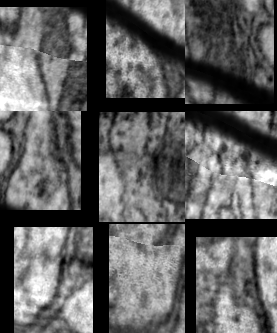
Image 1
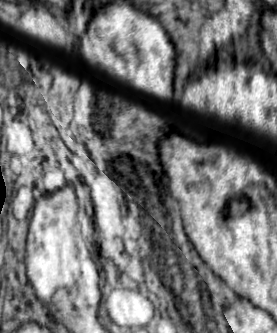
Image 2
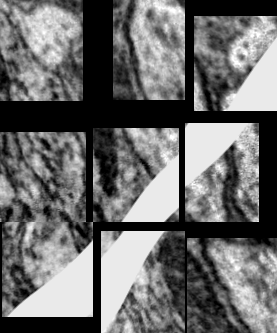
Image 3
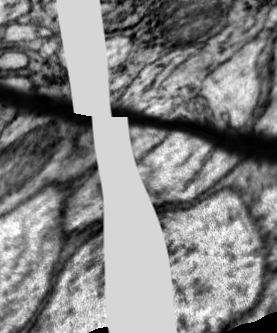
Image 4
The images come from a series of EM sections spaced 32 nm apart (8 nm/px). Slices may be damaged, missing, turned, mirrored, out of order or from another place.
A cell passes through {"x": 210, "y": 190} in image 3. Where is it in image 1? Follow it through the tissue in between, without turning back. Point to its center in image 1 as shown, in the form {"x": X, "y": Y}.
{"x": 24, "y": 238}

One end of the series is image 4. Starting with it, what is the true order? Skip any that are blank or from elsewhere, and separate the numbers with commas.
4, 3, 2, 1

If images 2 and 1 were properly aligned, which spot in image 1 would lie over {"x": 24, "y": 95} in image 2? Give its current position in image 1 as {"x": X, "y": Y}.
{"x": 183, "y": 131}

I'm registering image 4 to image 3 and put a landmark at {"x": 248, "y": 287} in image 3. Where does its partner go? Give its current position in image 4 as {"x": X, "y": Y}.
{"x": 19, "y": 227}

